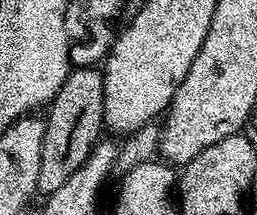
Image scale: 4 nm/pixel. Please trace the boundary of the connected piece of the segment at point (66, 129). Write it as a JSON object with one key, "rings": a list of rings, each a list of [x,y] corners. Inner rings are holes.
{"rings":[[[71,68],[64,79],[64,87],[54,97],[48,106],[44,120],[44,147],[40,151],[40,179],[38,193],[49,195],[55,193],[61,185],[88,159],[94,150],[94,144],[100,140],[103,132],[102,115],[104,113],[104,79],[102,69]]]}

